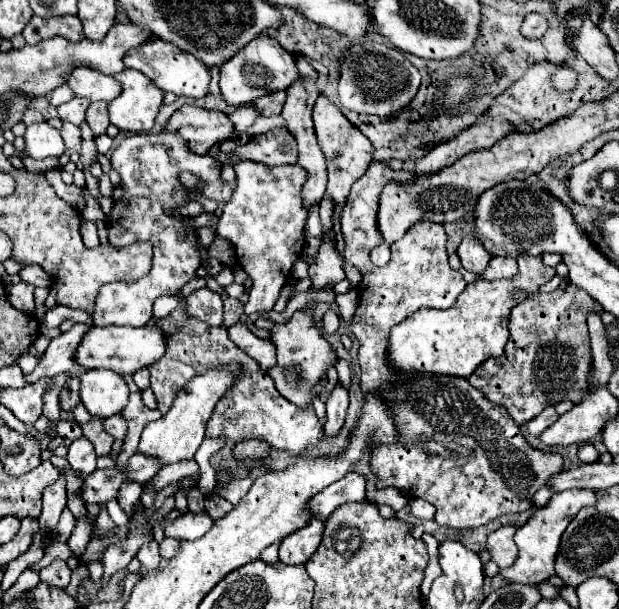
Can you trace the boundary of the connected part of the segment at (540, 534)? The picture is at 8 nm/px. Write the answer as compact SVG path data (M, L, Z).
M565 490L561 494L553 494L549 504L543 506L541 510L537 510L525 526L521 526L515 532L515 544L519 548L517 560L513 566L499 570L499 574L507 580L507 582L521 582L521 584L539 584L545 582L547 578L551 578L555 574L553 564L555 564L555 556L557 556L557 548L559 548L559 540L561 540L561 532L567 528L567 524L571 522L571 518L585 506L593 506L597 502L595 492L593 490Z

